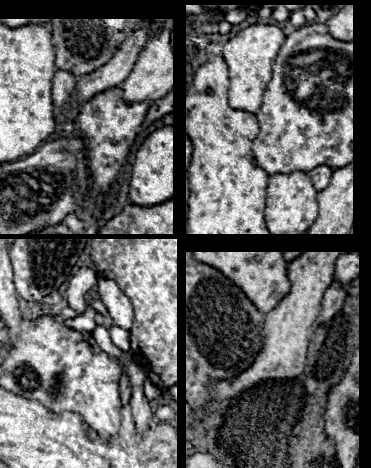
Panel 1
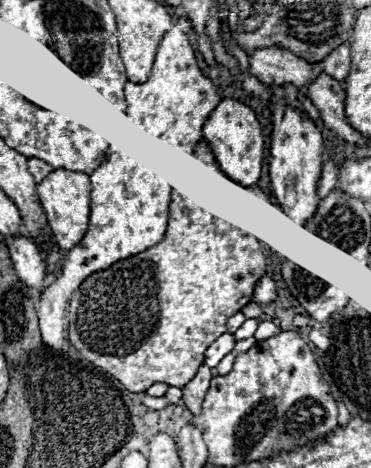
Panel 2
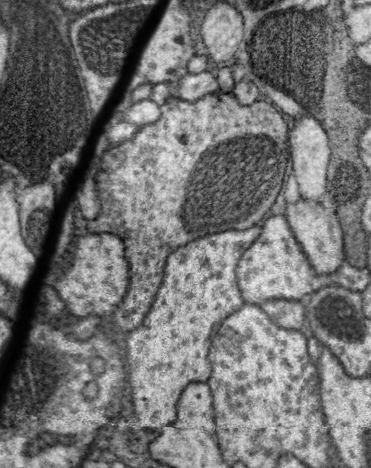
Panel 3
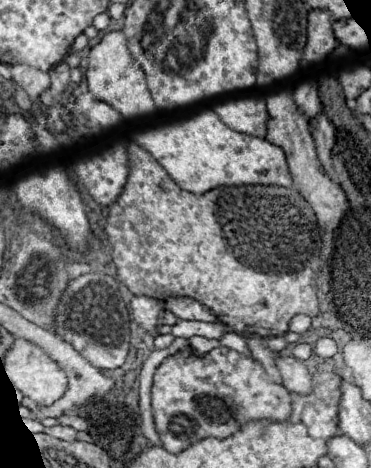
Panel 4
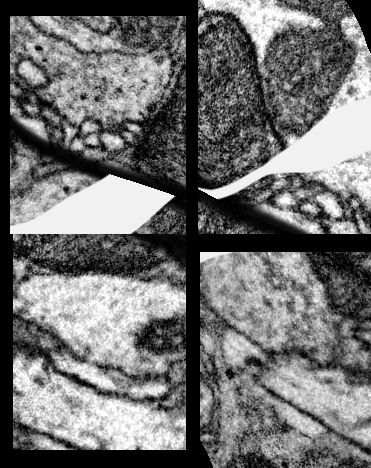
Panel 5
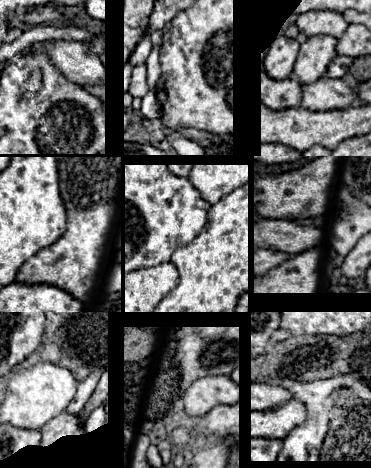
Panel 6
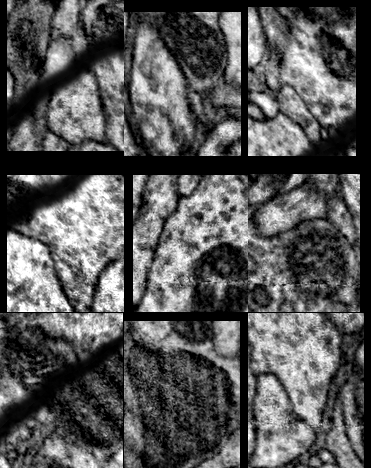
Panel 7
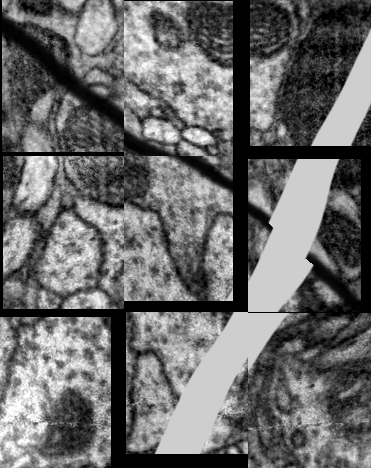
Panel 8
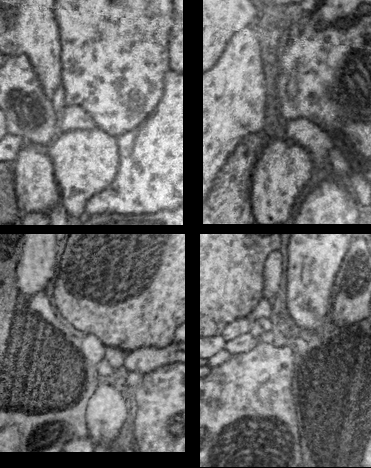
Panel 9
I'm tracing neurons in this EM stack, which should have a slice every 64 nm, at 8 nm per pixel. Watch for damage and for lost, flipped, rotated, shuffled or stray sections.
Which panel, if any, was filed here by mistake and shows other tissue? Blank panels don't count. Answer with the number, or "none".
5

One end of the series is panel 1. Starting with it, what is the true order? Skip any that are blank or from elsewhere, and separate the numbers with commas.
1, 4, 6, 2, 7, 8, 9, 3

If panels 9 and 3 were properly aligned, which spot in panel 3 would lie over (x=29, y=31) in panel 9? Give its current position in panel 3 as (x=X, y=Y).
(x=355, y=400)

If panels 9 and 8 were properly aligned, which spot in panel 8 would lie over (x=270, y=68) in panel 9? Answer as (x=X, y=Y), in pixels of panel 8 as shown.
(x=257, y=394)

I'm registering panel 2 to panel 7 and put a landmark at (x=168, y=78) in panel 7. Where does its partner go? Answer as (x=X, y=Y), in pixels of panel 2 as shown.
(x=312, y=197)

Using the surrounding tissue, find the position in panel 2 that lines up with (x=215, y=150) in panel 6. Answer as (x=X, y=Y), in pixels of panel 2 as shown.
(x=336, y=363)

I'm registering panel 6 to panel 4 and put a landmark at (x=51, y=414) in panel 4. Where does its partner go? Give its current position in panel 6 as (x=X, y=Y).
(x=87, y=385)

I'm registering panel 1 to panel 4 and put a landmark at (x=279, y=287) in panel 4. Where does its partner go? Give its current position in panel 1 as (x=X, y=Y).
(x=192, y=367)

